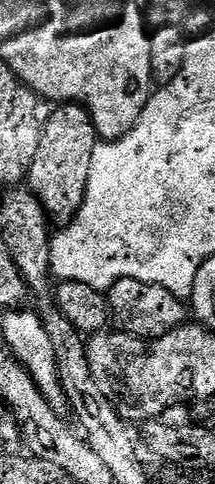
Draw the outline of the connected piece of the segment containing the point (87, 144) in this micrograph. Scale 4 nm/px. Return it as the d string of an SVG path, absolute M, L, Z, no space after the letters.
M62 102L46 122L41 125L43 137L32 162L28 187L42 204L42 209L55 225L65 226L78 215L88 190L88 166L92 150L100 142L90 111L81 104Z

